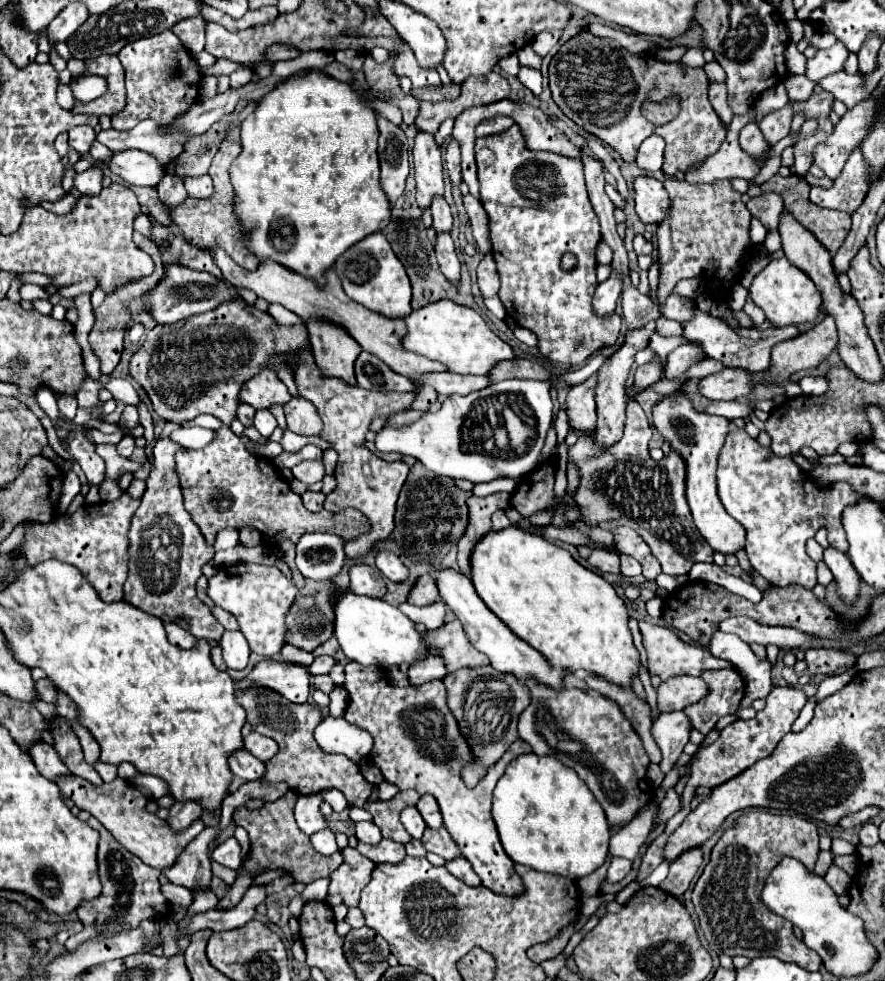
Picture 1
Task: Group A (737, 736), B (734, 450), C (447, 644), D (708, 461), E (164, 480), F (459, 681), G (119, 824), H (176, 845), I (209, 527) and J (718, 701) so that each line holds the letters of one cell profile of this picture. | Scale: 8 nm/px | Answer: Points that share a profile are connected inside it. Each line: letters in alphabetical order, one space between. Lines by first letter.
A
B
C
D
E
F
G H
I
J

